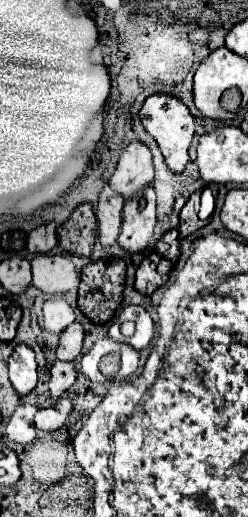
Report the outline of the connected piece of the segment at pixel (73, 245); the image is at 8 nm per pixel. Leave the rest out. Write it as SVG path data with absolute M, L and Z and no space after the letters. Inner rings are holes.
M91 204L77 206L75 212L69 216L69 220L57 228L57 238L61 248L77 256L85 256L87 252L93 250L95 234L97 234L97 224Z

